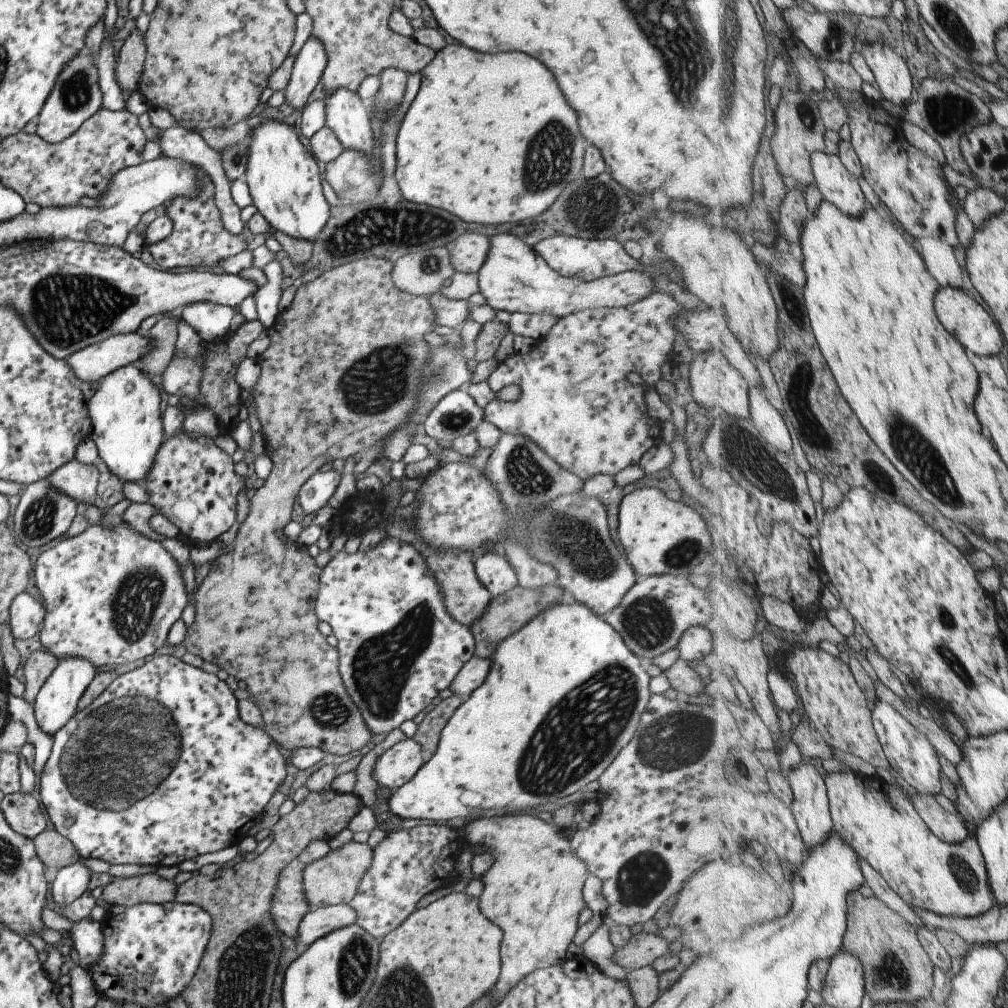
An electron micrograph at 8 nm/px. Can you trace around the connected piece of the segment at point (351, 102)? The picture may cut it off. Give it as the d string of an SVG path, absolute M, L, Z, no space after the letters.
M338 89L329 99L323 99L324 126L333 132L337 141L348 150L361 155L373 155L376 140L372 134L372 122L366 103L358 94Z

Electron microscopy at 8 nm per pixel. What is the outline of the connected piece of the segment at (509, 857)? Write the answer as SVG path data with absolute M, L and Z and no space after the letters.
M517 814L514 816L499 816L491 818L481 818L475 820L471 824L465 824L462 828L465 831L465 839L473 846L482 846L486 854L492 859L491 867L479 878L483 882L483 892L479 894L479 910L485 918L489 918L489 922L493 922L495 926L501 928L503 936L501 936L501 946L499 946L500 958L500 974L497 982L490 990L490 1000L499 1004L505 996L521 981L524 980L529 974L536 972L540 969L545 969L557 964L563 964L565 962L567 946L572 942L575 932L577 931L577 918L579 912L585 907L582 900L582 889L584 881L588 876L586 865L577 859L570 850L570 842L563 838L561 829L556 828L552 823L546 824L535 816L529 816L527 814Z

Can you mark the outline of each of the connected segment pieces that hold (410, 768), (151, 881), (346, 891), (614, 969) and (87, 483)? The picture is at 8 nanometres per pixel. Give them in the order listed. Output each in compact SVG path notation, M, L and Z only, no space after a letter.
M405 738L381 754L373 768L374 780L381 787L400 788L421 769L425 759L419 744Z
M155 873L132 878L115 878L103 887L101 898L109 905L134 906L140 903L167 903L174 900L176 885Z
M351 840L338 850L333 850L320 860L309 864L302 873L304 894L311 909L348 904L356 894L361 878L372 862L372 850L365 843Z
M604 921L581 945L581 958L589 960L607 977L618 981L626 978L626 971L614 962L614 947L609 939L609 924Z
M72 459L51 474L47 480L60 492L94 506L99 472L95 464L83 465Z

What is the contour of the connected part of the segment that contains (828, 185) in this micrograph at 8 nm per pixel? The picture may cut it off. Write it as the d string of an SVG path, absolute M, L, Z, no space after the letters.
M818 151L812 158L816 186L824 200L833 202L841 212L861 218L869 204L861 182L855 174L847 170L839 154Z

